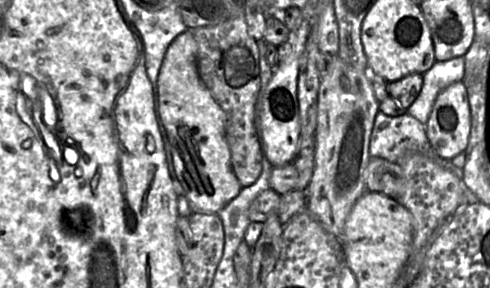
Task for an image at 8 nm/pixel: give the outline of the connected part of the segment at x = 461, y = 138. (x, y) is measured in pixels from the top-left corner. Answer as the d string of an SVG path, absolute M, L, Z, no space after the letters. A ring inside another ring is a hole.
M462 81L455 82L440 92L425 125L425 132L438 157L451 160L465 152L471 132L471 114L467 89Z

